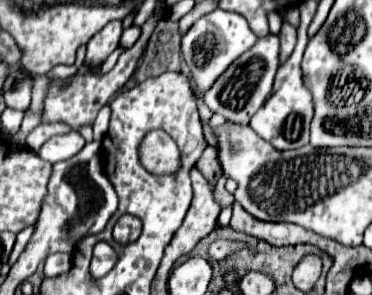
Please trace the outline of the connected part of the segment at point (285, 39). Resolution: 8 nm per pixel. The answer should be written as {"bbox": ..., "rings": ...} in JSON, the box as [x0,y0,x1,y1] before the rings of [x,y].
{"bbox":[278,23,296,63],"rings":[[[284,23],[282,33],[278,37],[280,37],[280,63],[286,63],[288,55],[294,51],[294,45],[296,45],[296,29]]]}

